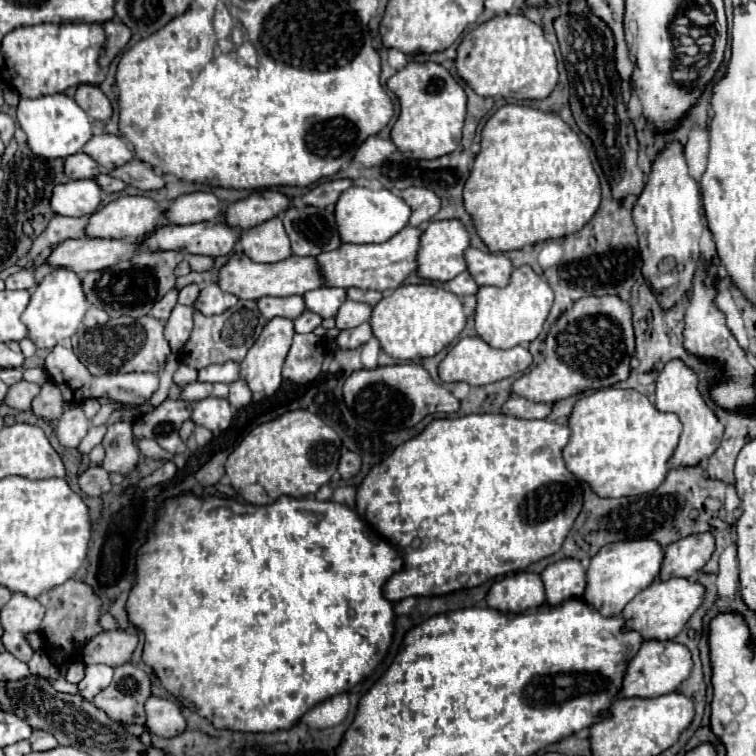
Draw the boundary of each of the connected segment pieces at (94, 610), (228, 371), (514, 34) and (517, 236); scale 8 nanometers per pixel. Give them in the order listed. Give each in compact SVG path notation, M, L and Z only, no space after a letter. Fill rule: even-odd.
M67 580L61 586L55 586L51 592L45 592L43 596L37 598L43 606L45 606L45 618L41 622L41 638L45 640L47 650L61 646L63 652L67 656L75 656L79 654L79 650L95 636L101 632L101 626L97 624L99 618L99 608L101 608L101 600L93 594L93 590L79 580ZM87 612L91 612L89 622L85 620Z
M227 362L227 364L211 364L207 368L199 370L199 382L223 382L223 384L231 384L235 380L239 380L239 364L237 362Z
M521 14L495 16L473 28L459 44L455 58L457 74L479 96L503 96L515 100L547 98L557 84L557 58L545 40L541 26Z
M505 104L485 122L481 150L475 156L475 164L463 186L463 206L467 208L479 238L491 252L519 250L535 242L575 234L593 218L599 202L601 186L591 166L589 152L579 136L557 114Z

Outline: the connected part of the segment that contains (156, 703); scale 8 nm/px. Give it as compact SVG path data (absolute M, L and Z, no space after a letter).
M149 696L145 704L145 714L147 714L145 726L147 730L151 730L151 734L157 734L161 738L173 738L185 730L185 718L179 706L171 700Z

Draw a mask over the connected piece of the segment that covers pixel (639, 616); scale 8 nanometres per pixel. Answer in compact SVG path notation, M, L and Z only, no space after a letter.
M671 578L665 582L653 582L645 590L641 590L623 610L623 618L627 624L623 626L623 632L635 630L643 636L643 642L647 640L673 640L687 624L691 614L701 606L705 588L699 582L691 582L687 578Z

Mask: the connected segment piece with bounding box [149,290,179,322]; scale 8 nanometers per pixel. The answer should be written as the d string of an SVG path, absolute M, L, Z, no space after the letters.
M171 290L169 294L165 294L153 308L151 308L151 316L153 318L157 318L157 320L161 320L161 322L165 322L167 318L169 318L169 314L171 314L171 310L173 310L173 306L177 304L177 292L179 290Z

